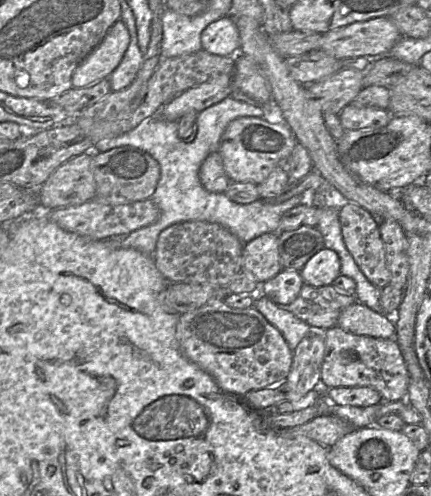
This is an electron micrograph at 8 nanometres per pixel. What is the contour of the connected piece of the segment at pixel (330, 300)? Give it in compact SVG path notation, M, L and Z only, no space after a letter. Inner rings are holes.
M304 283L298 297L289 305L281 306L306 322L315 331L326 331L337 326L342 311L356 302L355 295L348 295L336 290L332 285L313 287Z

